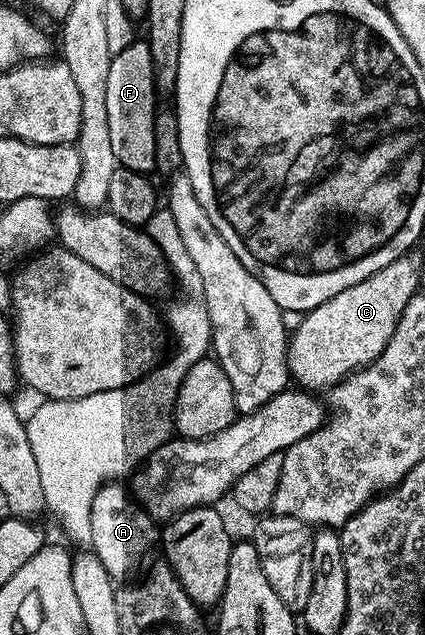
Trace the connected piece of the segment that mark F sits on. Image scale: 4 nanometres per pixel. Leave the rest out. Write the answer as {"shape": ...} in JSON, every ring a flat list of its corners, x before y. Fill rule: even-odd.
{"shape":[[136,41,112,56,108,76,109,139,113,153,120,166,133,169,134,172,148,174,155,168,155,146,153,125,155,124,155,74,152,71,152,57,145,41]]}

